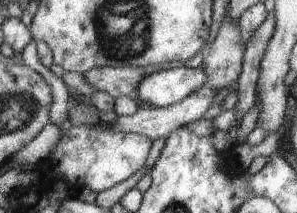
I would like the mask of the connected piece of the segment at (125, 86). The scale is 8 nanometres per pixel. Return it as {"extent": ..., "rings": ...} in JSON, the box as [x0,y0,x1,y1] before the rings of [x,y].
{"extent":[83,66,148,97],"rings":[[[131,66],[96,67],[83,75],[98,92],[104,91],[113,97],[129,97],[148,76],[144,67]]]}

